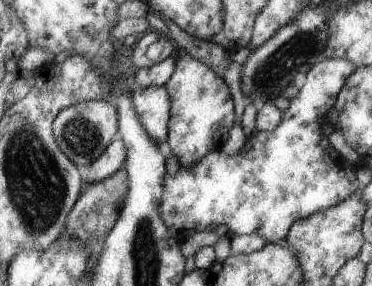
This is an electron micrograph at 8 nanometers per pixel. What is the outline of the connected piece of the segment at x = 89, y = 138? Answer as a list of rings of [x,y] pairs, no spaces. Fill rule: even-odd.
[[[86,101],[76,103],[62,111],[54,121],[53,135],[58,135],[58,143],[62,143],[62,151],[74,159],[76,165],[92,164],[100,155],[105,154],[112,142],[112,137],[118,131],[120,117],[116,115],[114,105],[108,101]]]

